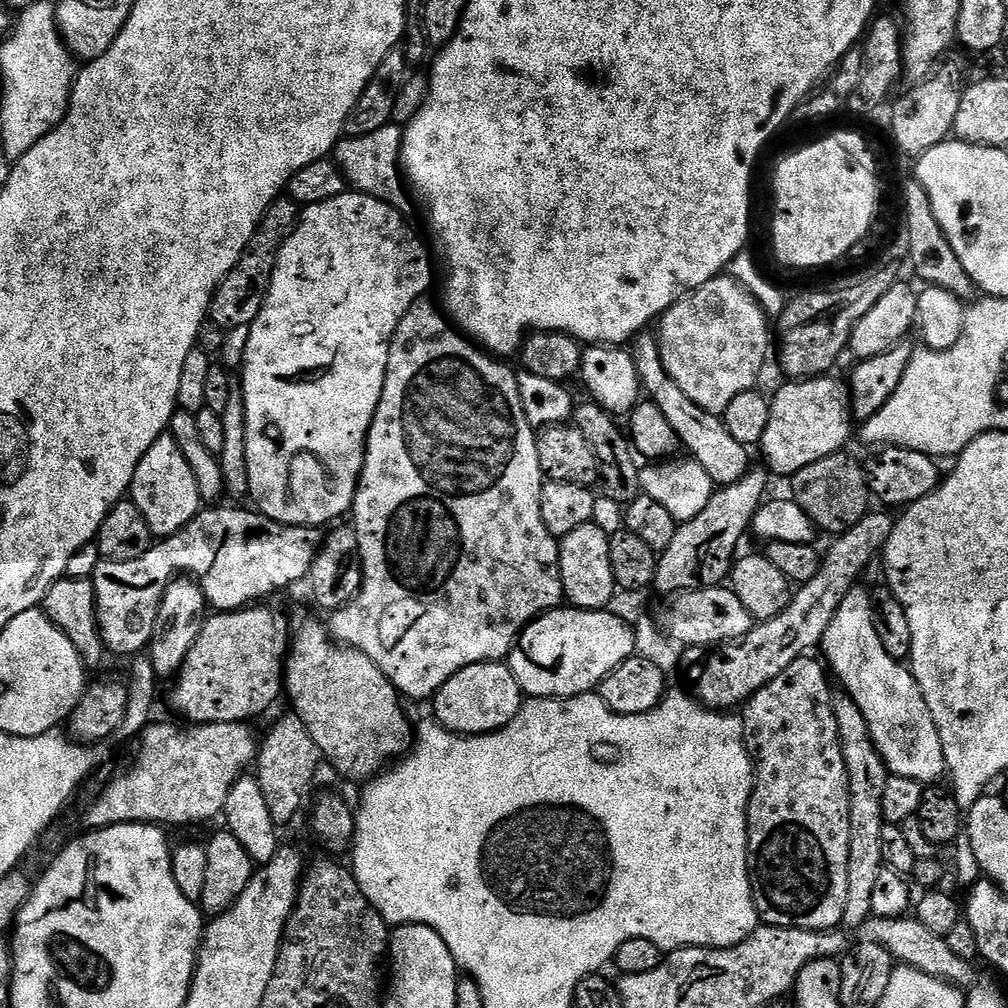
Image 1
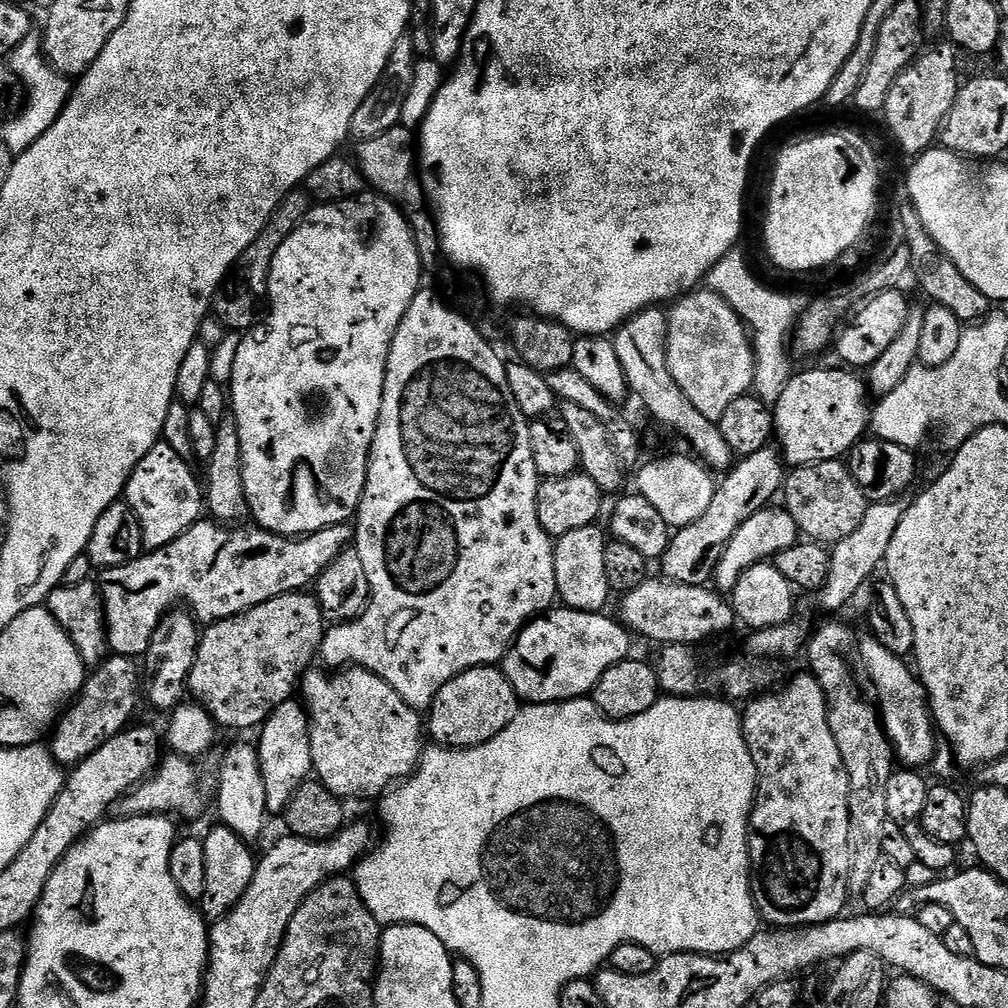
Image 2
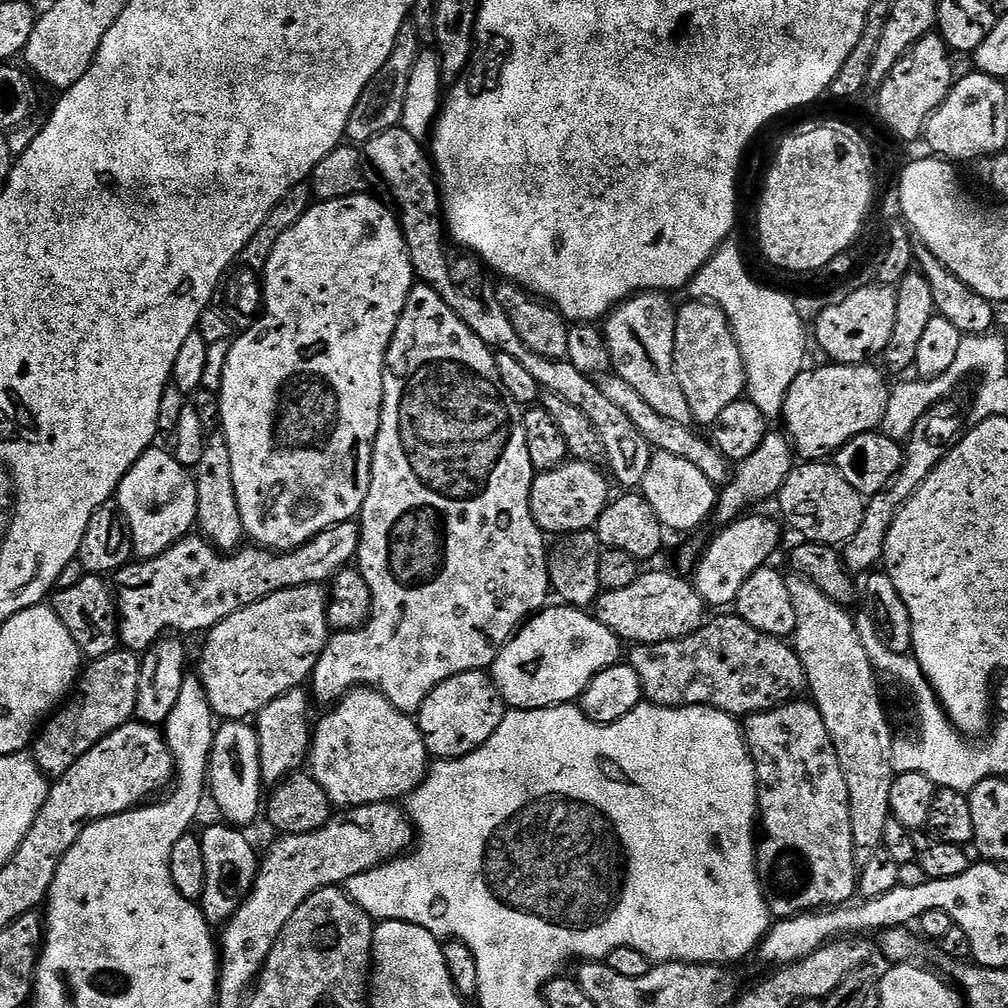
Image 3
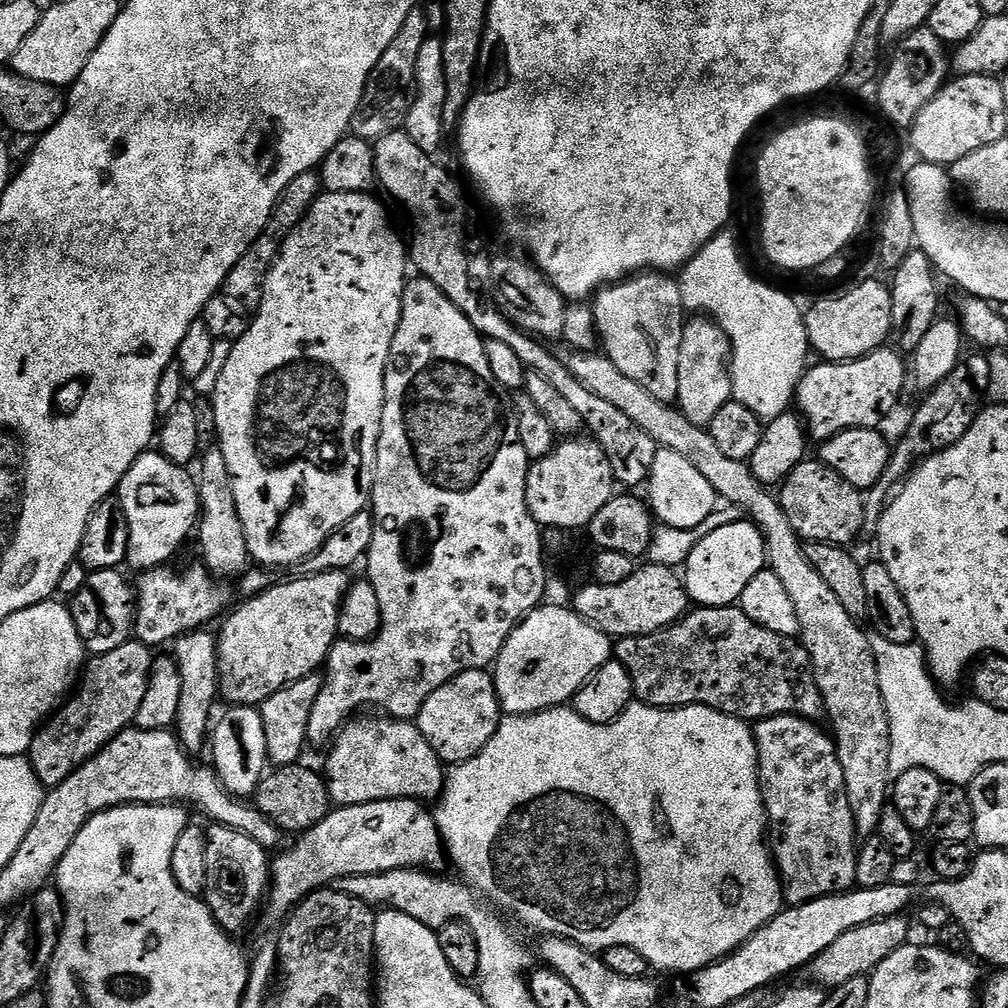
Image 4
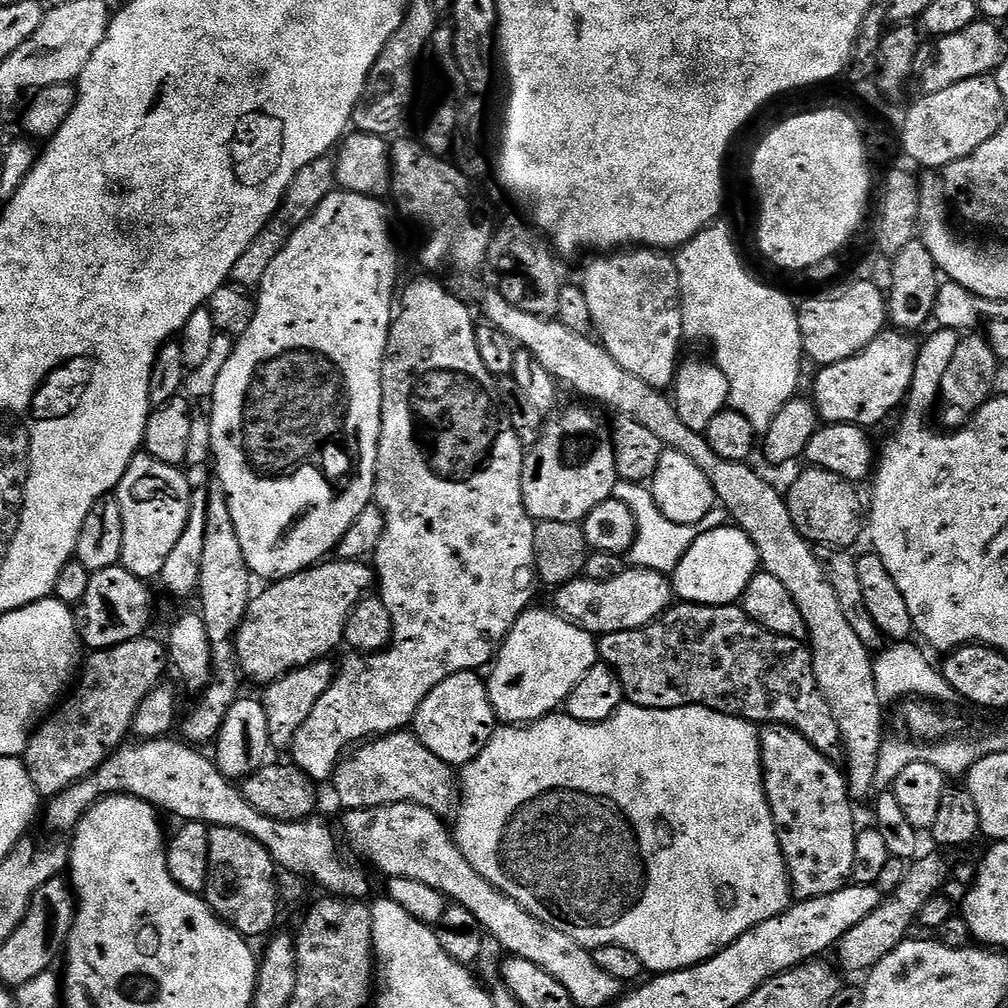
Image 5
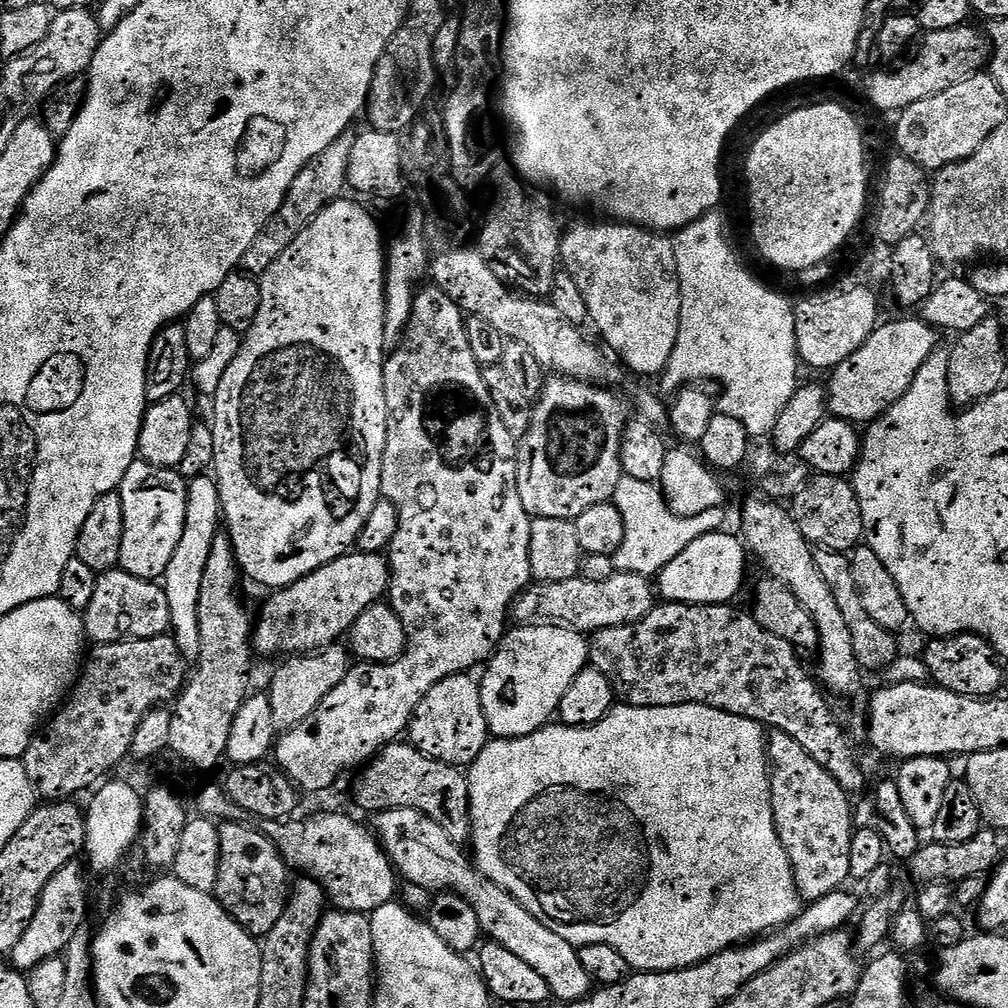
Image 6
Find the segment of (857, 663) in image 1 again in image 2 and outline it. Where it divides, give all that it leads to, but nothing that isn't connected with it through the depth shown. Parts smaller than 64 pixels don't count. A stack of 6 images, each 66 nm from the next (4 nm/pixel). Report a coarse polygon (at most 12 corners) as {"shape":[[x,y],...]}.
{"shape":[[875,635],[860,660],[895,759],[913,770],[938,751],[917,673]]}

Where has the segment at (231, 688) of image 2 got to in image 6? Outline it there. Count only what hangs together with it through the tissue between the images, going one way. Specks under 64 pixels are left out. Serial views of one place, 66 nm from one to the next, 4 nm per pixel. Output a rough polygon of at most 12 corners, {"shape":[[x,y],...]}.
{"shape":[[349,551],[275,589],[254,624],[264,656],[315,654],[320,604],[351,632],[387,597],[381,553]]}

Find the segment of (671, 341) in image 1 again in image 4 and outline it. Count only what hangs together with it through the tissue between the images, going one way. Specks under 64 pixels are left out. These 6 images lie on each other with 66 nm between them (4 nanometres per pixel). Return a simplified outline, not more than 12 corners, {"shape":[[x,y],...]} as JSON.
{"shape":[[720,325],[684,327],[677,405],[707,427],[733,399],[731,344]]}

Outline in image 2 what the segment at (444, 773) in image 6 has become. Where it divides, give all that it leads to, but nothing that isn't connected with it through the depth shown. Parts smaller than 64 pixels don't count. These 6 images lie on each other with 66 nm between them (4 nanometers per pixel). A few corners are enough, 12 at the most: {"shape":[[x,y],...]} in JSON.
{"shape":[[378,674],[302,677],[317,779],[383,795],[420,763],[424,722]]}

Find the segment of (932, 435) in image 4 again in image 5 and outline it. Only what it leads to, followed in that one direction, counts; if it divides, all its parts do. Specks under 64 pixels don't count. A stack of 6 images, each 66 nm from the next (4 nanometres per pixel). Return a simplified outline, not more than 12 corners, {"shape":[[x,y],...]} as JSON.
{"shape":[[961,335],[938,386],[945,429],[993,399],[1000,359],[987,335]]}

